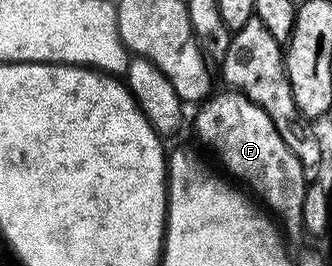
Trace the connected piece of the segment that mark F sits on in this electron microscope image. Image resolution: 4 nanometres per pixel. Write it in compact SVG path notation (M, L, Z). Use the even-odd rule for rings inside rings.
M224 90L221 96L213 95L195 112L197 138L210 151L216 152L217 158L228 167L227 175L237 176L232 178L241 185L249 184L264 199L263 207L279 221L285 233L299 233L304 227L302 206L308 193L304 180L306 169L298 162L294 150L282 142L282 134L278 134L278 126L270 122L270 114L235 90Z

